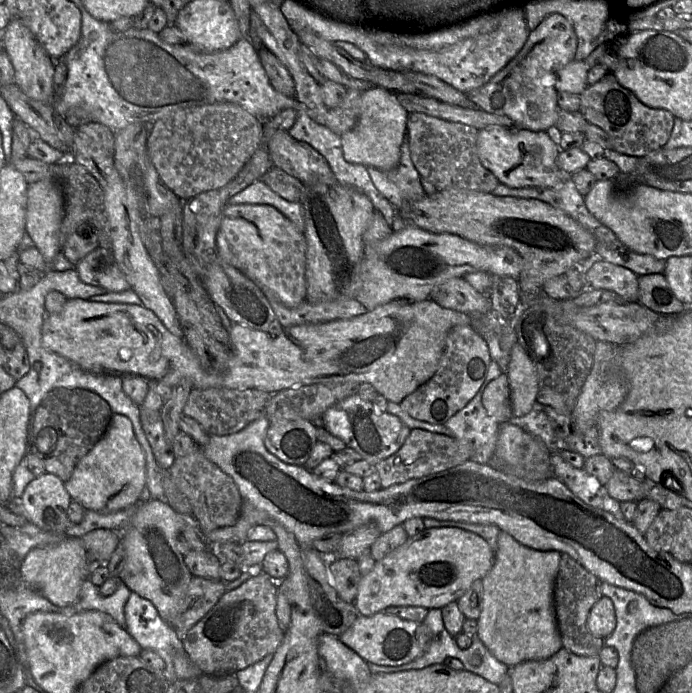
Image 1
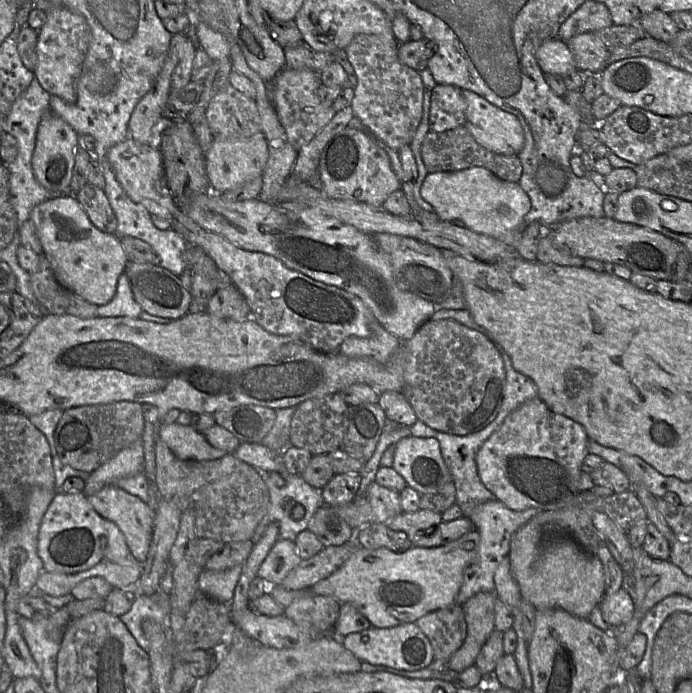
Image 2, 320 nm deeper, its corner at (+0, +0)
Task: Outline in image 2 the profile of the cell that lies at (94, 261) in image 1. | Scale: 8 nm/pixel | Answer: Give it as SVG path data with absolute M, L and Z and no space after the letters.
M128 260L124 274L129 278L135 301L142 310L158 317L176 320L191 310L191 293L183 286L180 278L169 270L153 263L137 263Z

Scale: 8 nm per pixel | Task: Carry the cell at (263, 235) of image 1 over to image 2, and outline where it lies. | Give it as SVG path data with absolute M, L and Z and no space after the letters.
M262 131L241 140L213 139L205 159L209 189L222 194L248 180L262 176L268 161L267 141Z

